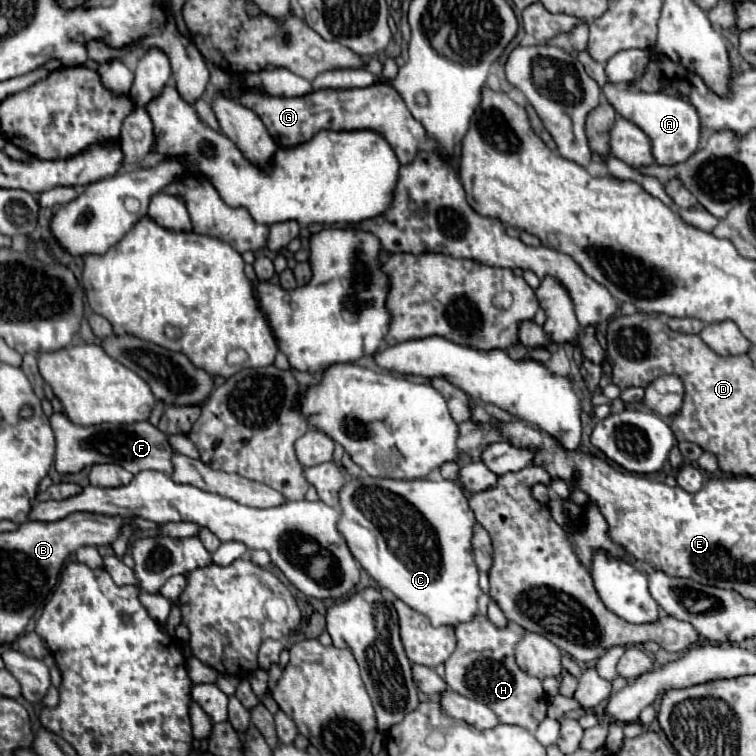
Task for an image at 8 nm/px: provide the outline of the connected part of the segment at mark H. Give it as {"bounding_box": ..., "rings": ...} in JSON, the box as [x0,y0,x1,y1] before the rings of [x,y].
{"bounding_box":[444,615,548,733],"rings":[[[476,615],[474,621],[458,625],[458,645],[446,661],[444,681],[452,691],[488,705],[502,723],[520,725],[534,733],[540,721],[546,719],[548,701],[540,679],[526,675],[514,661],[514,645],[522,639],[522,633],[526,631],[514,623],[508,623],[506,629],[496,629],[488,617],[482,615]]]}

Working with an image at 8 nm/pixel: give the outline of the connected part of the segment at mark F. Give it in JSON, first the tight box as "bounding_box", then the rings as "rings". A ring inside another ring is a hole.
{"bounding_box":[50,413,172,473],"rings":[[[52,413],[50,417],[56,435],[56,459],[54,467],[58,473],[80,473],[84,467],[98,463],[116,463],[130,473],[140,473],[146,469],[156,469],[162,473],[172,473],[172,447],[168,445],[168,435],[158,431],[152,423],[130,423],[130,425],[76,425],[66,413]]]}

